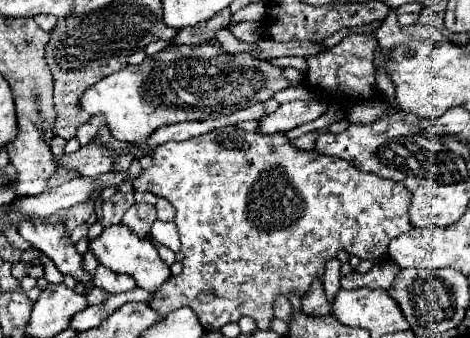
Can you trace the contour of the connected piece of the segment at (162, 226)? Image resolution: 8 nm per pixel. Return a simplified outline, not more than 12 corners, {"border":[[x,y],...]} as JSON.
{"border":[[155,220],[151,234],[163,246],[179,252],[175,222]]}

